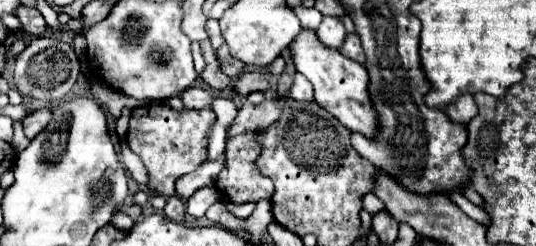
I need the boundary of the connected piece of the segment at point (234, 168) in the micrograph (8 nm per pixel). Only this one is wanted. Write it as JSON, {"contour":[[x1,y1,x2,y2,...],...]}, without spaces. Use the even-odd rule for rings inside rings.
{"contour":[[243,134,243,136,237,136,233,140,227,142,227,166,225,170,219,174,215,186,217,190,223,194,223,198,235,202,235,204,244,204,248,202,257,203,259,200,269,200,273,196,273,182,269,178,265,178,263,174,259,174,257,166,255,166,255,160,259,158,261,154,261,146,255,142,255,134]]}

